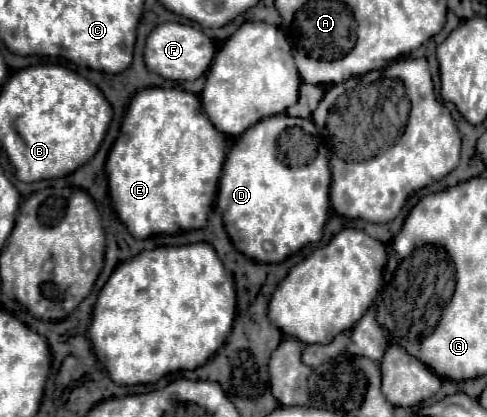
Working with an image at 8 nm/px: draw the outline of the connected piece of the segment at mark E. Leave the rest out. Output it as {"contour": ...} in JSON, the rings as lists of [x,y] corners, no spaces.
{"contour":[[[149,87],[131,99],[119,137],[105,163],[111,203],[133,237],[147,239],[157,233],[177,233],[205,227],[216,199],[221,167],[231,147],[226,136],[209,123],[207,115],[201,111],[199,97],[189,91]]]}

